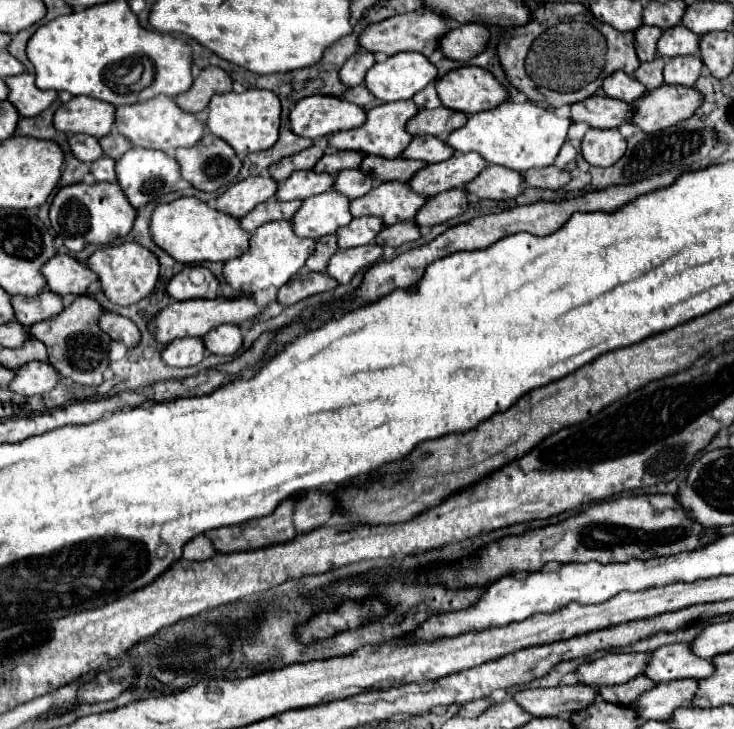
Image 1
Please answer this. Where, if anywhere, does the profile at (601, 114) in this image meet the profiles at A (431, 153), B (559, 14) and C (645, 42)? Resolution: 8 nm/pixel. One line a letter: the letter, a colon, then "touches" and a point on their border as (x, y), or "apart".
A: apart
B: touches (583, 99)
C: apart

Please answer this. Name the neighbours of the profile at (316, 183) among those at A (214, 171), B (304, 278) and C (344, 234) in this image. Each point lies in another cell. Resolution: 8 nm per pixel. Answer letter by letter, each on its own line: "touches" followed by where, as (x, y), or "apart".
A: apart
B: apart
C: apart

